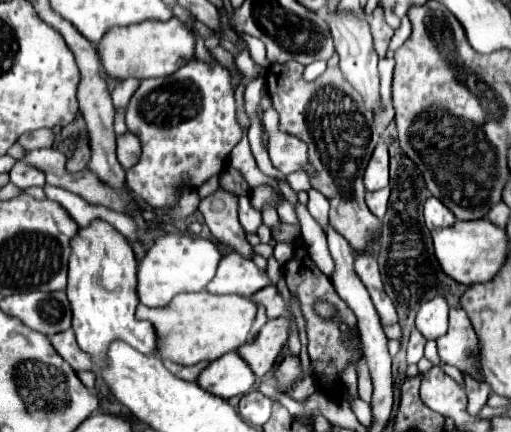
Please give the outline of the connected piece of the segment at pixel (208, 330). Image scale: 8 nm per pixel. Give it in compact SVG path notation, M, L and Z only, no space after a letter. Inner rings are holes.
M196 292L174 296L172 304L164 308L148 308L138 304L136 316L152 322L162 360L172 360L180 366L192 366L198 362L212 362L226 352L240 348L246 342L250 324L256 316L256 306L250 302L250 298L236 294L216 296L210 292Z

